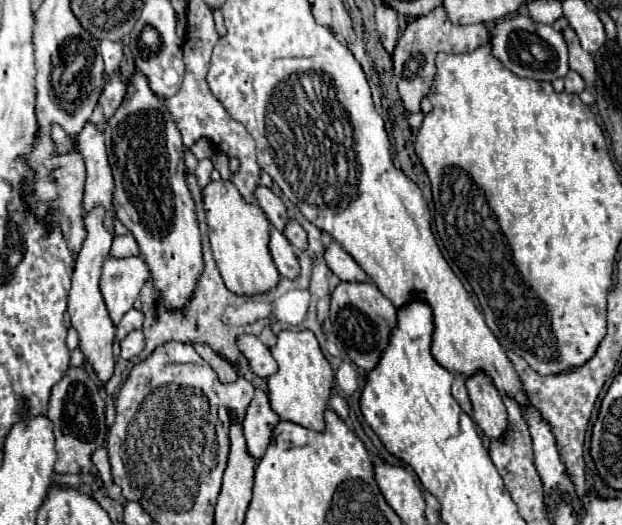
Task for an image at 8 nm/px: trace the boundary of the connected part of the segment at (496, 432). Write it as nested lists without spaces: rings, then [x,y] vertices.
[[[475,374],[467,380],[469,398],[473,404],[473,420],[479,424],[483,436],[491,440],[503,440],[507,432],[505,404],[485,374]]]

